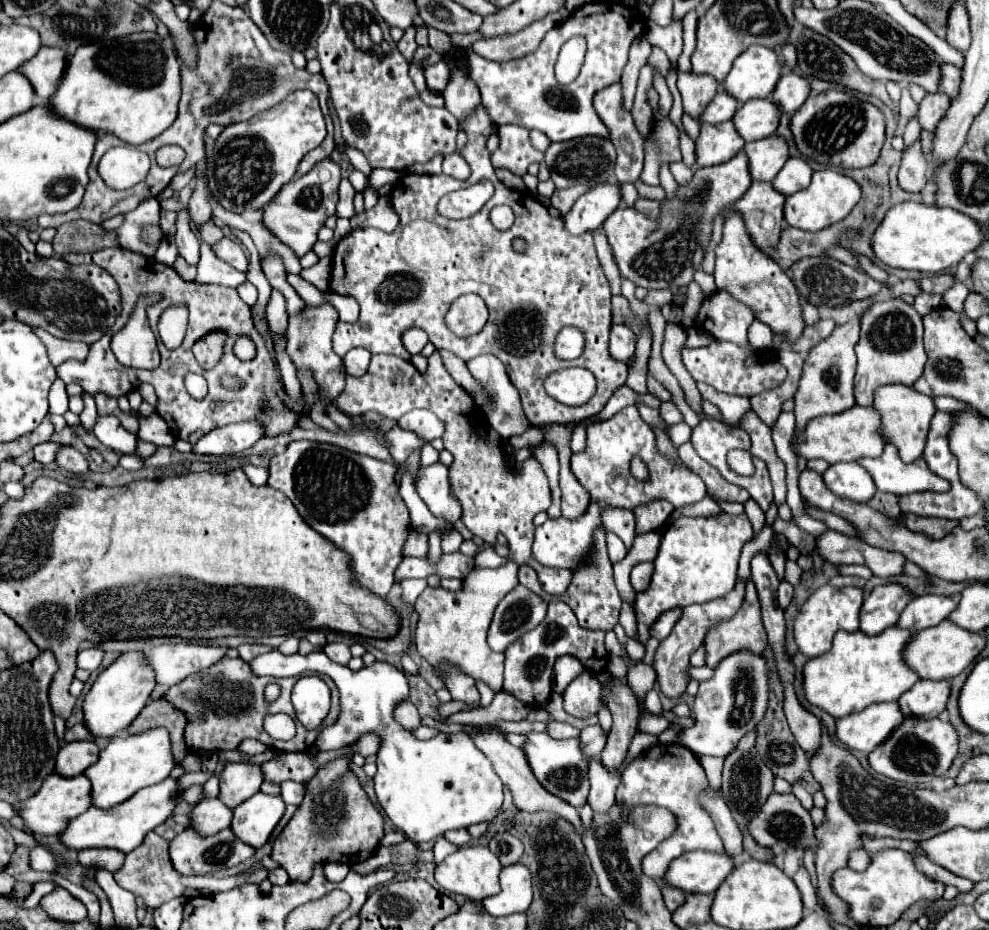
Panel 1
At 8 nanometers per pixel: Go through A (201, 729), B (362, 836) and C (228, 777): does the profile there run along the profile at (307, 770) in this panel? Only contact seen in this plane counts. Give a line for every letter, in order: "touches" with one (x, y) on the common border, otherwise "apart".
A: touches (293, 751)
B: touches (325, 763)
C: touches (263, 770)

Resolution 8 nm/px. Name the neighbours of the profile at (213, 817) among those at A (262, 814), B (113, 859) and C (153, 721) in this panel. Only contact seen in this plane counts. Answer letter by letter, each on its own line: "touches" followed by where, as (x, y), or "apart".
A: touches (232, 818)
B: apart
C: apart

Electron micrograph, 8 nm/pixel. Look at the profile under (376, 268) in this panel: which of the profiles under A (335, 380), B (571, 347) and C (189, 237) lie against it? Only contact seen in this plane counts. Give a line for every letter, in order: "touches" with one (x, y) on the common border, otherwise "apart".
A: touches (331, 341)
B: touches (560, 332)
C: apart

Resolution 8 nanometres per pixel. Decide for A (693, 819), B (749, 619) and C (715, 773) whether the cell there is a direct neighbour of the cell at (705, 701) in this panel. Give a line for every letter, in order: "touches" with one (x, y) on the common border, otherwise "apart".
A: touches (687, 747)
B: touches (735, 653)
C: touches (712, 756)

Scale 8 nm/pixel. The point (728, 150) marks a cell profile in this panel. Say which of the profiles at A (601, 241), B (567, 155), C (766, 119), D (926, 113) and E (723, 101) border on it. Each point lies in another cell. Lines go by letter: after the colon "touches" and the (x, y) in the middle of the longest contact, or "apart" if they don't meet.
A: apart
B: apart
C: touches (738, 131)
D: apart
E: touches (716, 123)

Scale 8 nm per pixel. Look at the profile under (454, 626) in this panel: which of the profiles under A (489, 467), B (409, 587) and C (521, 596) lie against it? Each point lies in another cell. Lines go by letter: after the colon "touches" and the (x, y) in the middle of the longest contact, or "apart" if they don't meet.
A: touches (514, 561)
B: touches (419, 595)
C: touches (491, 621)

